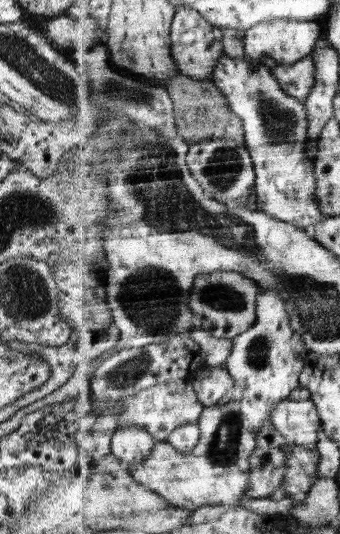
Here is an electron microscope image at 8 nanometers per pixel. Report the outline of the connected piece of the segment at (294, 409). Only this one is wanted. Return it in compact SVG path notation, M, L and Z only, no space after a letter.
M284 400L273 409L271 422L290 443L308 450L318 445L318 431L323 425L315 401Z

